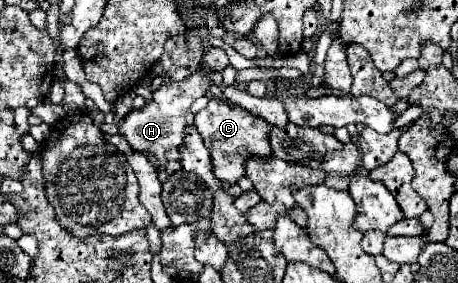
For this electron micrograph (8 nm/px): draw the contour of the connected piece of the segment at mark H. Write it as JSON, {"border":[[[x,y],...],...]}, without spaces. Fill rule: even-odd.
{"border":[[[195,72],[193,76],[185,78],[183,82],[167,80],[159,90],[153,92],[153,100],[145,104],[141,110],[131,110],[123,126],[119,126],[119,134],[129,142],[129,146],[137,152],[153,152],[157,156],[159,168],[165,168],[165,150],[177,148],[177,144],[183,142],[185,136],[185,116],[189,112],[189,106],[199,98],[205,96],[211,80],[203,76],[201,72]]]}

